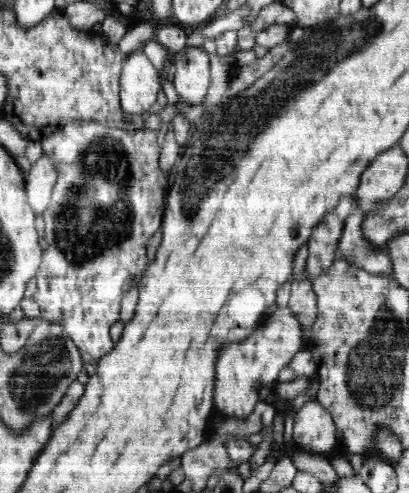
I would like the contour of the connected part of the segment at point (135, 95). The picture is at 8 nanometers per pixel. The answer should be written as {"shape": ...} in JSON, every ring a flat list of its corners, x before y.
{"shape":[[142,49,127,55,119,84,120,106,128,119,132,115,150,112,156,106,160,80]]}

